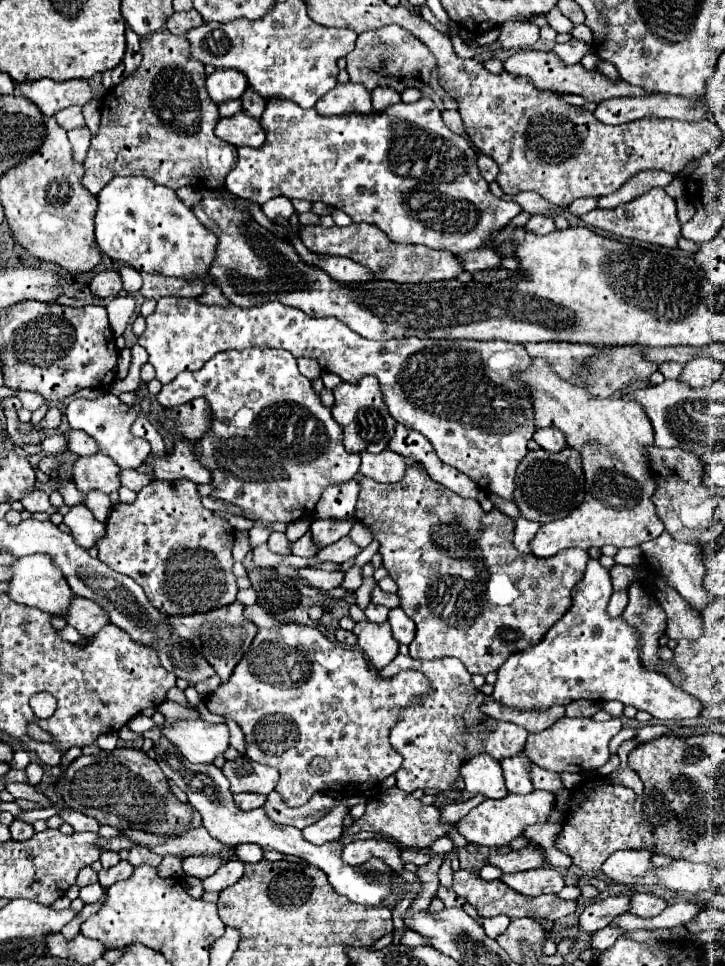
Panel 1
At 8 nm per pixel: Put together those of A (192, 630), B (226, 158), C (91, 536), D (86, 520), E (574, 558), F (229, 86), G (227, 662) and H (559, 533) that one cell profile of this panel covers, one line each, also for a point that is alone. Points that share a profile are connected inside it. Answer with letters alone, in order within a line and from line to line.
A G
B
C D
E
F
H

